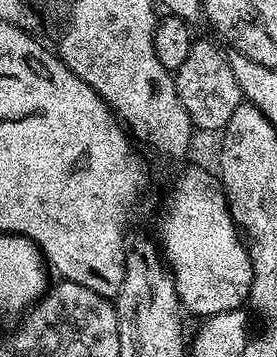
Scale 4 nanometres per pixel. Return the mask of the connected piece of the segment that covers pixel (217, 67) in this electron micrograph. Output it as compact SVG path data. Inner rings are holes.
M196 39L185 62L181 62L181 66L173 72L181 106L185 106L192 125L212 133L218 133L226 126L233 110L244 99L243 92L237 86L237 78L233 78L228 53L218 43L215 44Z

